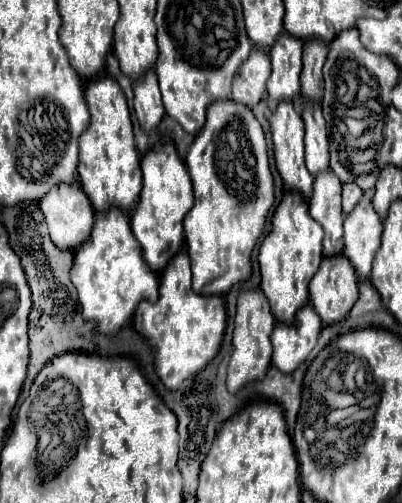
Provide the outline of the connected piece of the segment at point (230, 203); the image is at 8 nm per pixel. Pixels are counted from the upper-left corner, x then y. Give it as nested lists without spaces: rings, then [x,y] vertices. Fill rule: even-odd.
[[[222,100],[210,104],[206,110],[206,126],[196,136],[190,152],[186,156],[186,168],[194,184],[194,206],[184,218],[184,238],[188,254],[192,260],[192,290],[202,296],[226,294],[236,282],[250,278],[250,254],[264,230],[264,220],[274,204],[274,182],[268,164],[268,148],[264,140],[262,126],[254,118],[252,110],[234,104],[232,100]],[[224,124],[224,156],[218,148],[218,136]],[[218,160],[224,160],[224,170],[220,170]]]

